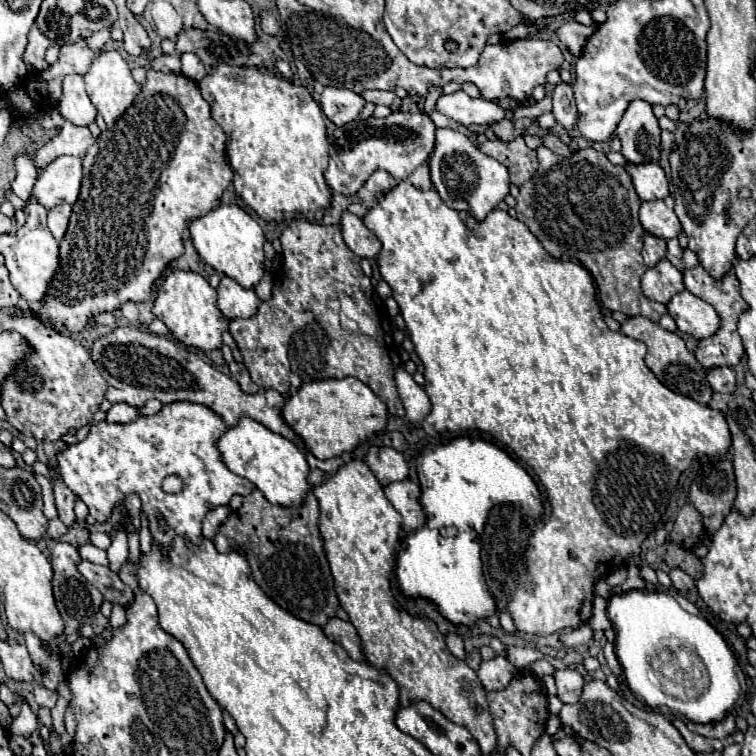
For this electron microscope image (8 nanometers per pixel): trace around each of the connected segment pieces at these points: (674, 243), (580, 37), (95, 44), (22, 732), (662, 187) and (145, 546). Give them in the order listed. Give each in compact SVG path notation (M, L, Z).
M670 240L668 242L668 254L666 254L666 258L680 270L680 272L684 272L684 262L682 262L682 248L680 248L680 244L678 244L678 240Z
M570 20L570 22L566 22L564 26L560 26L560 28L556 30L556 34L560 36L560 42L562 42L574 56L580 56L580 50L584 48L586 40L594 34L594 30L588 28L588 26L578 24L576 20Z
M102 28L102 30L94 32L86 42L90 44L90 48L94 48L94 50L102 50L104 44L106 44L108 40L110 40L110 28Z
M22 702L22 712L20 712L20 716L12 722L12 726L10 726L10 732L12 734L18 734L18 736L24 736L24 738L28 738L34 730L38 728L38 720L36 720L36 714L32 714L32 710L30 710L30 706L26 704L26 702Z
M656 162L638 164L638 166L628 164L626 170L630 172L630 176L634 180L634 188L636 188L640 200L660 200L670 194L668 178Z
M142 516L142 526L140 526L140 550L142 550L142 554L152 550L152 536L150 536L150 532L148 532L146 516Z

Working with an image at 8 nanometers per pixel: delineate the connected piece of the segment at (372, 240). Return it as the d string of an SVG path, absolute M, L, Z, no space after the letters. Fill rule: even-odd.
M352 212L342 214L342 234L348 248L360 258L376 258L382 250L380 240Z

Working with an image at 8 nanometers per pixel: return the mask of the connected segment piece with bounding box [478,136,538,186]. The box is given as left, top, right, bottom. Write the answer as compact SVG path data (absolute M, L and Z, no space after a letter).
M524 136L516 138L514 142L484 140L478 144L478 150L504 164L510 172L510 182L514 186L522 186L524 182L528 182L538 168L536 152L526 146Z

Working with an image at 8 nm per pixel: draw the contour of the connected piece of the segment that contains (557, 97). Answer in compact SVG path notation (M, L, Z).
M564 82L558 84L554 88L552 100L554 100L552 114L554 114L556 122L562 124L570 132L574 128L574 124L576 124L576 102L574 102L572 88L568 84L564 84Z

